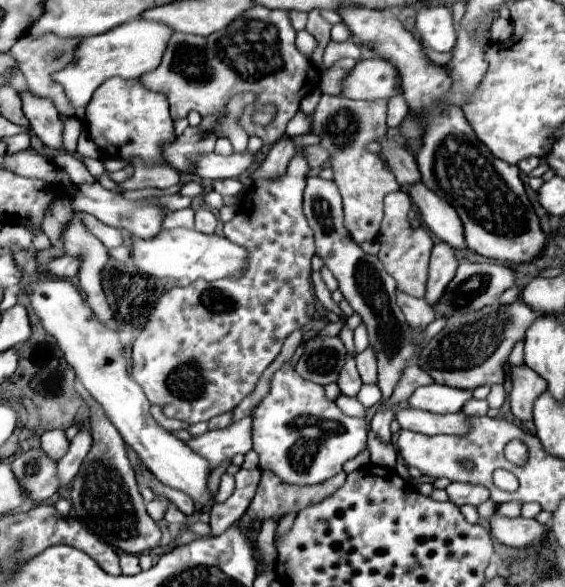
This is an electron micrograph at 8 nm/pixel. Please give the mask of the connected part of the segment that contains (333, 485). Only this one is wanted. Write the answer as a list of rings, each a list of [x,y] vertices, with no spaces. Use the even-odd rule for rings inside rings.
[[[261,469],[261,481],[257,487],[257,493],[247,509],[247,515],[243,519],[259,517],[261,521],[267,517],[283,517],[289,511],[301,511],[307,505],[319,503],[321,499],[335,493],[345,483],[345,473],[327,479],[323,485],[311,485],[311,487],[297,487],[291,483],[283,483],[277,475],[271,475],[271,471]]]

